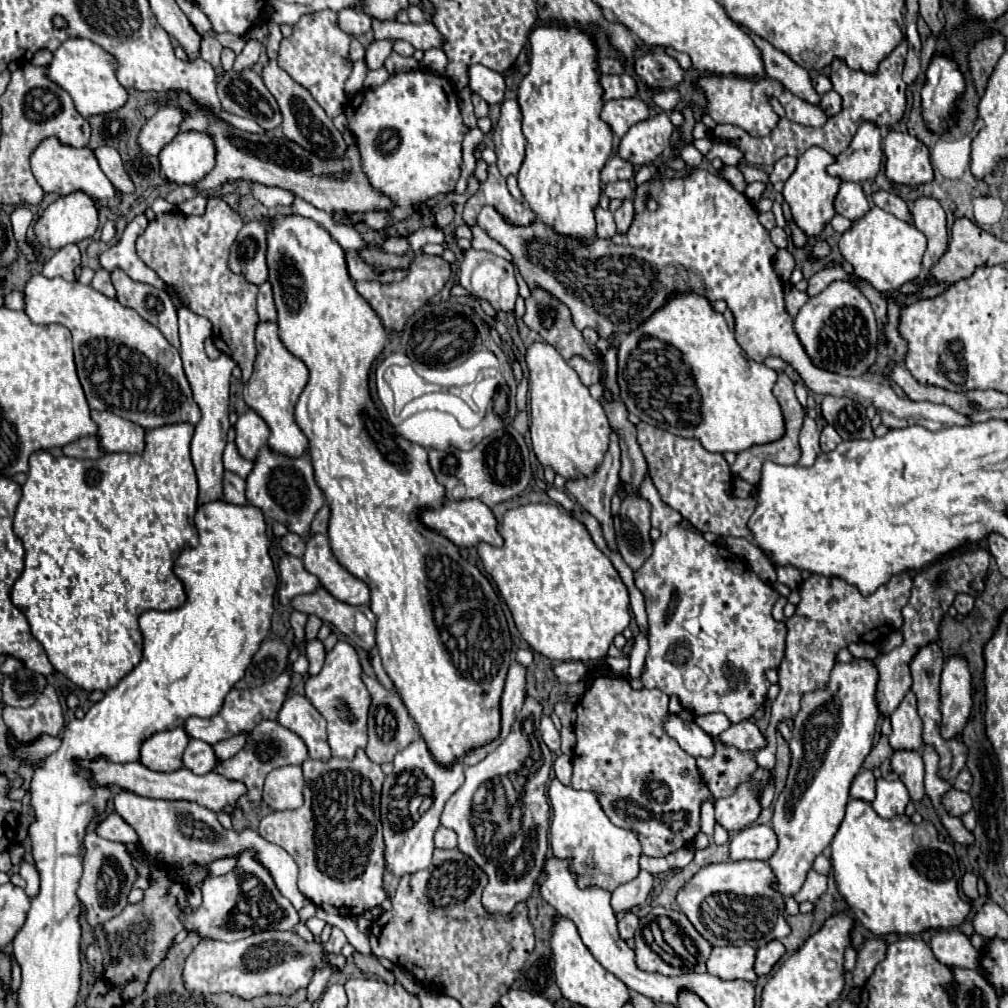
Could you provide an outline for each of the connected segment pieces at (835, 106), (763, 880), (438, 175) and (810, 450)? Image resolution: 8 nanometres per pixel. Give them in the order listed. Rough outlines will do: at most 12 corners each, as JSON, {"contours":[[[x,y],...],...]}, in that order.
{"contours":[[[837,91],[821,95],[819,109],[833,117],[841,111],[841,97]],[[767,861],[707,865],[677,903],[711,945],[791,931]],[[421,69],[345,107],[363,171],[399,205],[455,189],[457,91]],[[805,417],[799,435],[801,467],[819,457],[820,431],[811,417]]]}

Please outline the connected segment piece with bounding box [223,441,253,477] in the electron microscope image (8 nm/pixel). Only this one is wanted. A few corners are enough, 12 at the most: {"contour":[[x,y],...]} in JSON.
{"contour":[[228,442],[223,451],[225,470],[241,477],[253,469],[237,453],[235,442]]}

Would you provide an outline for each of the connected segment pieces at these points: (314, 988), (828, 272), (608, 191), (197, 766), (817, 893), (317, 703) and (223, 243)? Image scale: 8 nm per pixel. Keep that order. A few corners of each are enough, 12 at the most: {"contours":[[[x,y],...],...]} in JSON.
{"contours":[[[333,965],[315,969],[307,987],[307,999],[317,1001],[325,991]],[[825,267],[809,279],[809,297],[847,279],[841,267]],[[613,181],[603,191],[609,199],[631,199],[629,181]],[[189,739],[183,767],[205,775],[217,757],[209,743]],[[811,869],[793,897],[815,903],[827,889],[827,877]],[[339,639],[305,681],[335,757],[367,745],[371,693],[359,653]],[[225,199],[159,213],[137,255],[213,323],[215,347],[255,363],[257,291],[229,269],[243,227]]]}

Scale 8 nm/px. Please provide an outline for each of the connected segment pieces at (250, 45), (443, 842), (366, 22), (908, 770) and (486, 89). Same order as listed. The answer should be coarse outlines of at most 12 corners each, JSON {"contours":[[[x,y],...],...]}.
{"contours":[[[247,39],[236,57],[232,71],[239,71],[259,61],[263,41]],[[447,827],[435,833],[435,847],[455,849],[457,835]],[[357,9],[339,11],[339,27],[357,35],[371,31],[371,17]],[[895,751],[891,767],[913,801],[921,801],[923,759],[919,751]],[[483,65],[469,67],[469,87],[489,105],[503,101],[505,81]]]}

